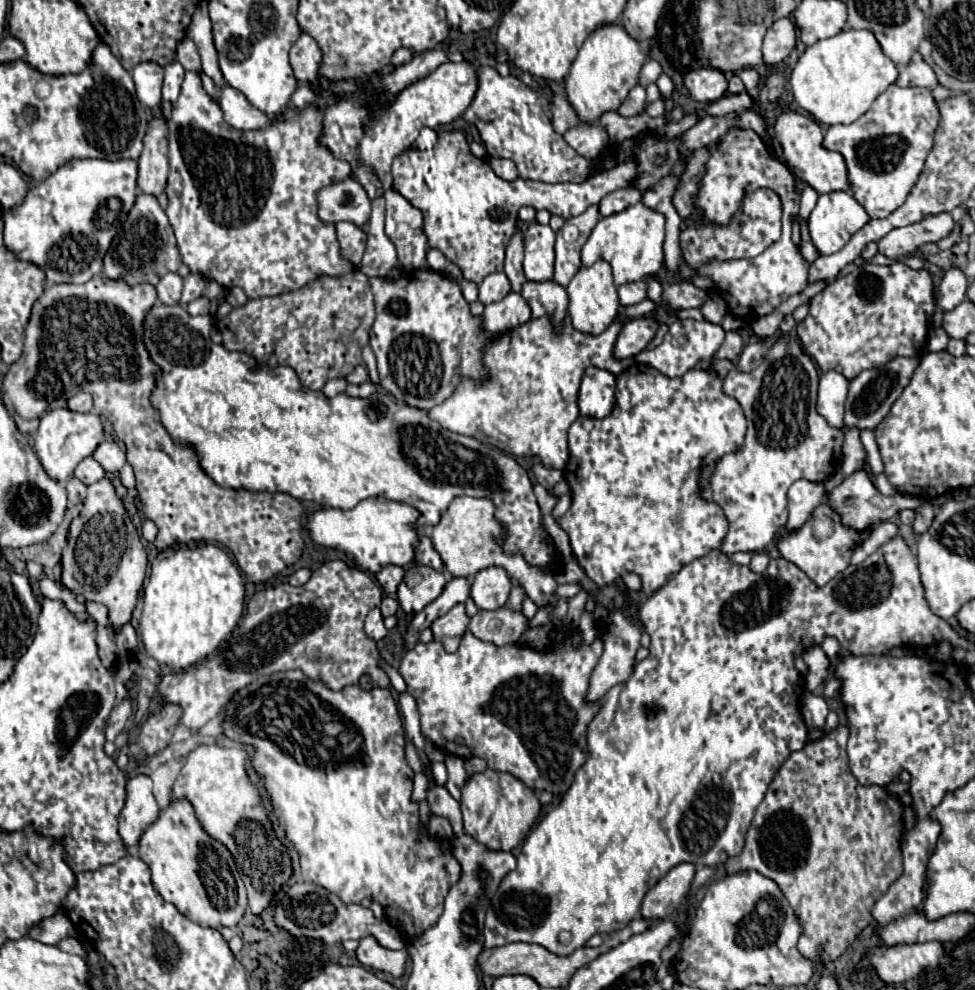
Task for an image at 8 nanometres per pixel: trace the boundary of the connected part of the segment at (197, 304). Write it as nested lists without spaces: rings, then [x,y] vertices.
[[[201,297],[201,299],[195,299],[187,305],[187,311],[191,315],[209,315],[209,299],[207,297]]]

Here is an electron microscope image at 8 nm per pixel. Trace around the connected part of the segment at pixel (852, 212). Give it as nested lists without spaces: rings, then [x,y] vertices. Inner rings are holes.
[[[833,191],[833,193],[823,193],[819,195],[819,201],[815,205],[815,209],[811,211],[809,217],[809,233],[813,239],[813,245],[819,249],[819,253],[823,255],[831,255],[837,253],[845,247],[845,243],[863,227],[869,223],[869,215],[863,209],[863,205],[859,205],[853,195],[849,191]]]

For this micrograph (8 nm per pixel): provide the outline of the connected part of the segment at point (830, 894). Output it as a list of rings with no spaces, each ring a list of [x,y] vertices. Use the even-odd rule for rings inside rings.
[[[839,725],[837,729],[825,733],[821,739],[817,741],[809,741],[801,751],[795,751],[779,769],[777,777],[773,779],[773,783],[769,785],[767,789],[767,795],[763,799],[763,803],[757,807],[757,813],[753,817],[753,823],[745,835],[745,847],[741,851],[739,857],[733,857],[733,859],[727,859],[725,863],[725,869],[729,873],[733,871],[747,871],[747,869],[755,869],[759,871],[761,875],[773,879],[779,889],[783,891],[783,895],[787,897],[787,901],[791,903],[793,907],[793,913],[795,917],[799,919],[799,925],[803,929],[801,937],[799,937],[799,943],[797,943],[797,949],[803,957],[811,959],[811,961],[821,961],[822,965],[826,965],[828,962],[834,961],[839,958],[849,946],[857,939],[860,933],[869,925],[869,907],[873,907],[873,903],[889,889],[889,885],[901,875],[903,871],[903,861],[901,861],[901,835],[903,835],[903,805],[897,797],[893,797],[885,787],[863,787],[859,785],[859,781],[855,779],[855,775],[851,773],[849,769],[849,757],[847,757],[847,739],[849,739],[849,729],[845,725]],[[825,953],[827,958],[823,960]]]

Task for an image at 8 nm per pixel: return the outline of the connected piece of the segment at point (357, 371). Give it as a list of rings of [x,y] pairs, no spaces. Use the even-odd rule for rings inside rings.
[[[359,365],[359,367],[355,367],[347,377],[347,383],[365,383],[365,381],[369,381],[369,373],[367,373],[367,367],[365,365]]]

